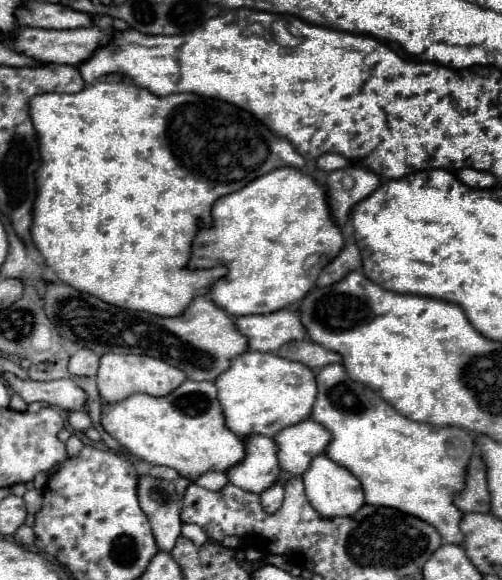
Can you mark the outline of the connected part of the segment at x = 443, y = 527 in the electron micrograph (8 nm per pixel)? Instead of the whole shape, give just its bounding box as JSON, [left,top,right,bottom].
[311,363,475,543]

